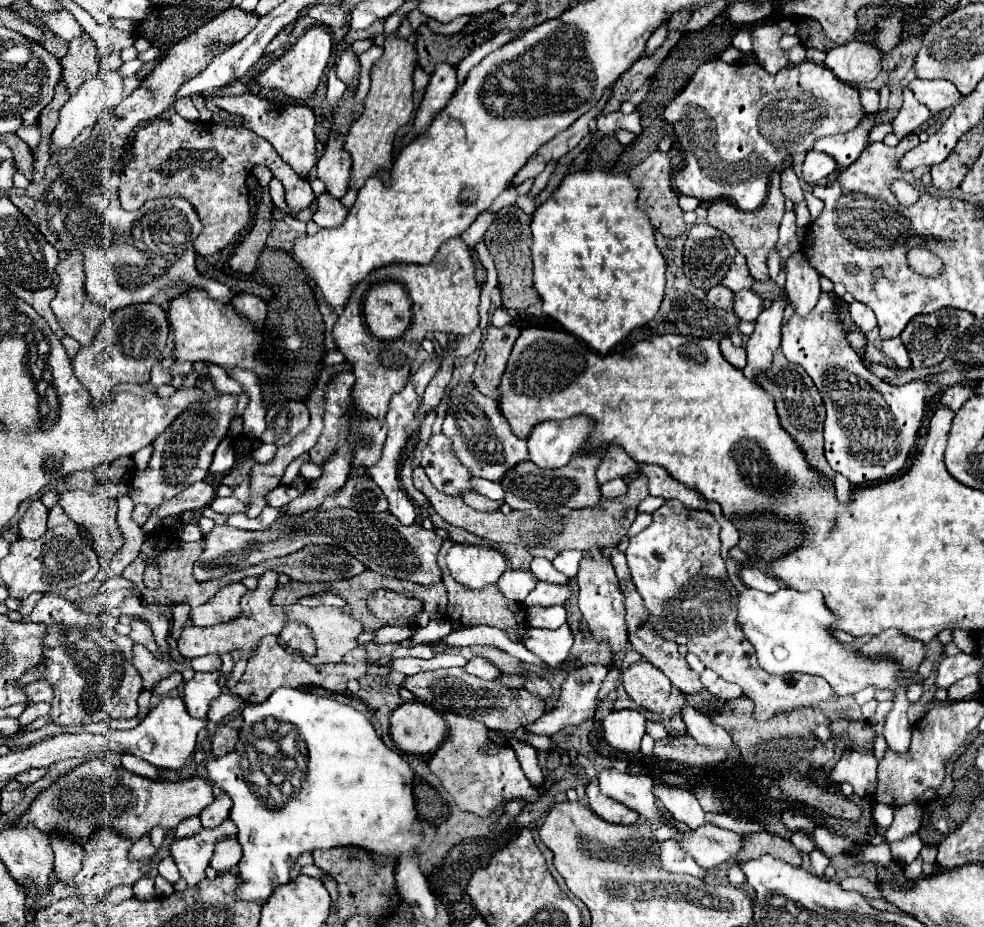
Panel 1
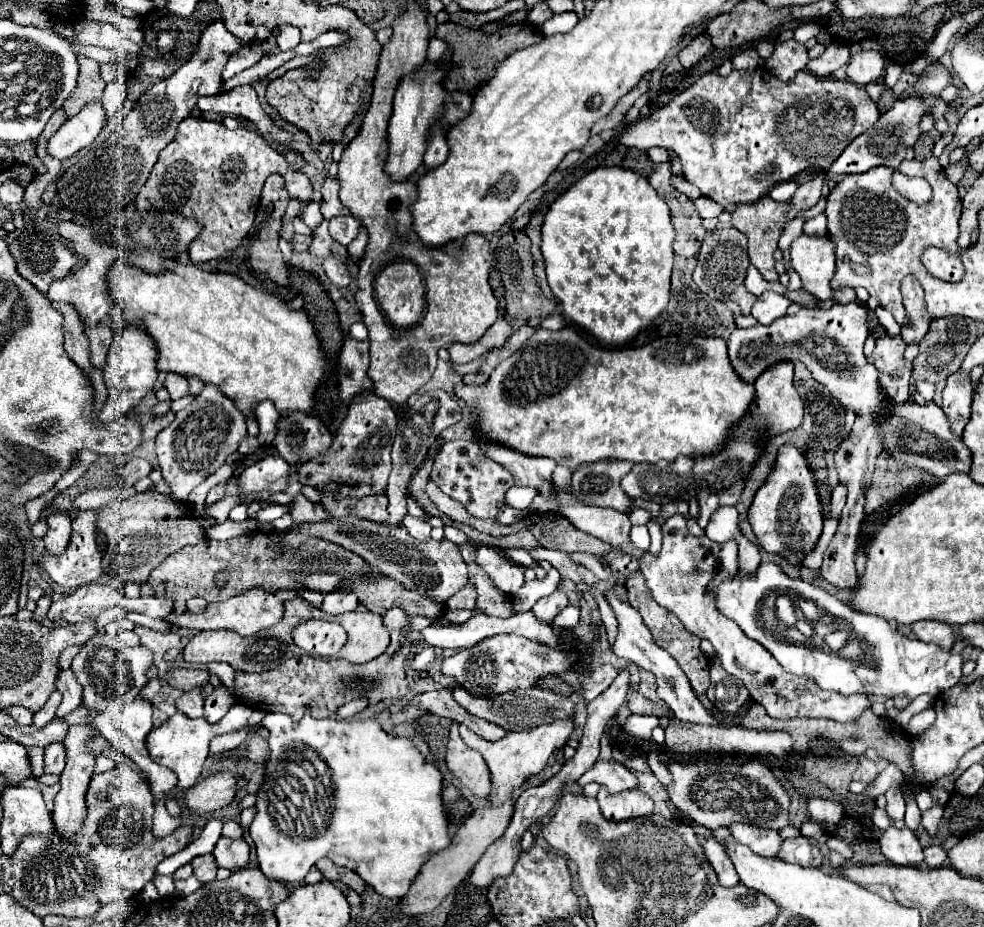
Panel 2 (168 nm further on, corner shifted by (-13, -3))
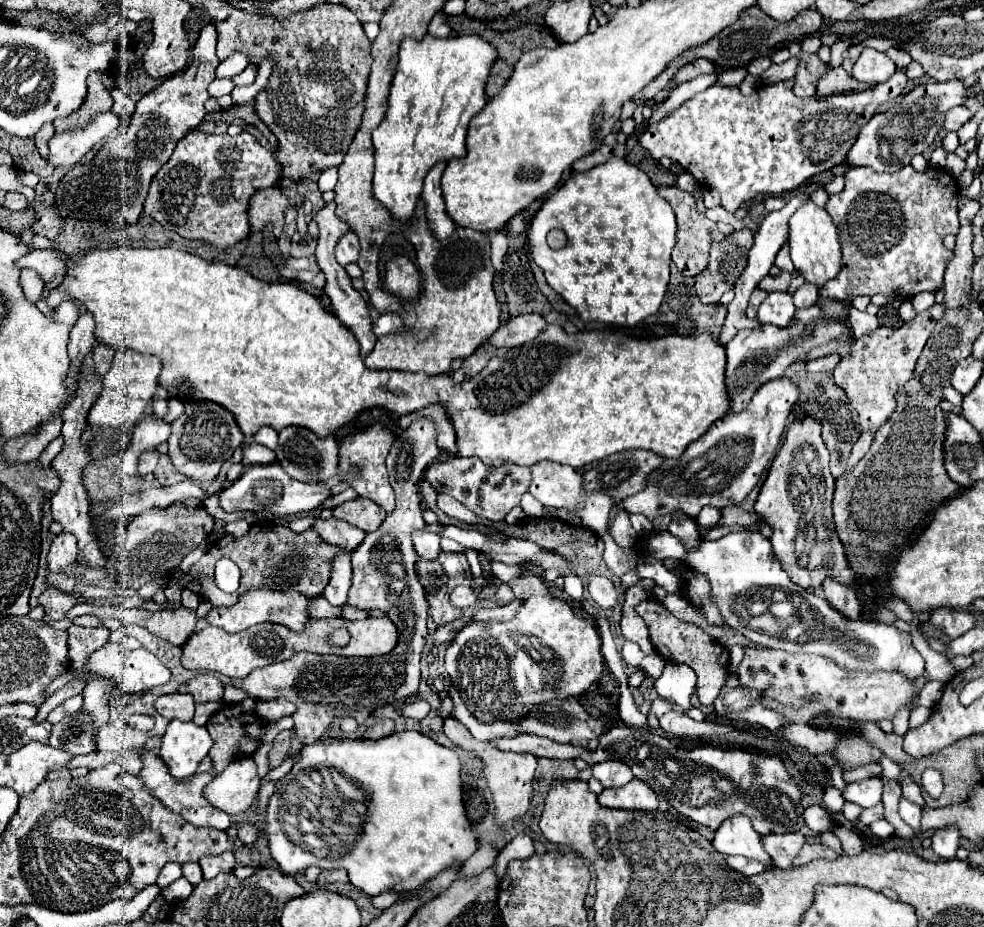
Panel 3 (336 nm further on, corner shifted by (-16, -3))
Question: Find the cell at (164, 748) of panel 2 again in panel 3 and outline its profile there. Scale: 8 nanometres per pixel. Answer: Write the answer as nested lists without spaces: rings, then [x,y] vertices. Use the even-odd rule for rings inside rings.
[[[172,720],[162,736],[160,756],[174,778],[188,778],[198,770],[202,758],[208,756],[210,746],[212,738],[206,726]]]

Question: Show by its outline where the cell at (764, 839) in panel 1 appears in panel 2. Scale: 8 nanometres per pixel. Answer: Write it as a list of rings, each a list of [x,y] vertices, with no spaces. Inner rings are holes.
[[[805,836],[795,838],[795,840],[785,840],[777,858],[791,864],[799,864],[803,868],[819,868],[823,862],[819,846]]]

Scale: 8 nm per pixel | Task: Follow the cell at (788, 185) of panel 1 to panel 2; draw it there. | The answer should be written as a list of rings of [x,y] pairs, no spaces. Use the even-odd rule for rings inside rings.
[[[789,180],[789,182],[785,182],[785,184],[777,184],[777,188],[773,188],[773,190],[769,192],[769,196],[771,196],[775,202],[787,202],[787,200],[793,196],[795,190],[797,190],[797,184],[795,184],[793,180]]]

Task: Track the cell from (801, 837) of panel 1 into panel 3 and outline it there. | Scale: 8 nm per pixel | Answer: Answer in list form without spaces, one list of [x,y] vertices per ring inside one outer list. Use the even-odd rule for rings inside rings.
[[[808,806],[806,812],[804,812],[804,822],[816,836],[832,830],[832,826],[834,826],[830,812],[822,806]]]

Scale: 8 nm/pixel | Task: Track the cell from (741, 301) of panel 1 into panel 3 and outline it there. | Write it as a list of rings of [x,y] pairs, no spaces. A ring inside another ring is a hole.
[[[772,292],[758,308],[758,322],[788,326],[794,318],[794,310],[796,306],[792,304],[792,296],[788,292]]]

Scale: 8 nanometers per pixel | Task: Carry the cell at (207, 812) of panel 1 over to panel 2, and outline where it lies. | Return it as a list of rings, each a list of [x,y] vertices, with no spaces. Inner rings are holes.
[[[225,820],[223,822],[223,836],[227,836],[227,838],[241,838],[243,836],[243,828],[235,820]]]

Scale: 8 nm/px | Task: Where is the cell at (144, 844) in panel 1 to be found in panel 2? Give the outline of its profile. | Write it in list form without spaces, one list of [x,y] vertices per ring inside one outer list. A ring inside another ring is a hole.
[[[99,634],[81,648],[77,658],[73,658],[71,670],[73,670],[75,678],[83,684],[83,708],[101,712],[95,718],[91,718],[89,724],[95,726],[99,730],[99,734],[105,736],[117,750],[121,750],[127,758],[131,758],[133,764],[137,766],[137,770],[141,770],[147,776],[151,794],[155,796],[153,836],[159,839],[171,835],[173,830],[178,827],[178,821],[170,821],[170,814],[165,810],[165,804],[163,804],[163,798],[173,790],[175,776],[173,776],[173,772],[169,772],[169,768],[151,760],[151,756],[145,748],[147,734],[153,730],[153,722],[151,722],[153,710],[151,710],[149,702],[145,702],[137,696],[137,692],[147,684],[147,680],[149,680],[147,670],[151,666],[153,666],[153,652],[149,648],[145,648],[145,646],[127,648],[127,646],[119,644],[117,640],[103,638],[103,634]]]

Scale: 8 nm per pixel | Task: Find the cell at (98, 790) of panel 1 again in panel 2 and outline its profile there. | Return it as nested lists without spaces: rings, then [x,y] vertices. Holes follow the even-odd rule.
[[[223,770],[213,776],[207,776],[193,788],[185,792],[185,806],[199,816],[213,814],[215,810],[227,808],[237,798],[237,778],[233,772]]]

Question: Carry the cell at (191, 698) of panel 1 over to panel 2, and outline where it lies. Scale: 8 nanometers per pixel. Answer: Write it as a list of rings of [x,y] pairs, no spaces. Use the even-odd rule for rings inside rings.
[[[195,688],[191,692],[181,694],[175,700],[177,710],[181,710],[181,714],[189,716],[189,718],[201,718],[203,716],[203,696],[201,696],[201,688]]]

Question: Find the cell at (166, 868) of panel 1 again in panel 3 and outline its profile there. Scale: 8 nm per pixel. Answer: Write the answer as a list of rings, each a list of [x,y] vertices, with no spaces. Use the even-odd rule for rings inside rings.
[[[186,862],[182,864],[182,872],[184,872],[184,878],[190,882],[190,884],[200,884],[202,882],[202,868],[198,862]]]

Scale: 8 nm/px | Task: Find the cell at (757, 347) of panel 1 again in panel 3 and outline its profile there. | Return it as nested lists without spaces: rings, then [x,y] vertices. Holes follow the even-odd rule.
[[[786,376],[762,384],[742,412],[726,414],[716,420],[716,424],[712,424],[700,440],[686,448],[684,456],[678,460],[664,460],[660,468],[648,474],[644,490],[628,496],[624,506],[630,512],[640,512],[654,522],[654,518],[674,510],[682,510],[690,518],[698,518],[704,506],[726,508],[740,504],[758,484],[768,460],[778,448],[788,416],[798,398],[798,386]]]

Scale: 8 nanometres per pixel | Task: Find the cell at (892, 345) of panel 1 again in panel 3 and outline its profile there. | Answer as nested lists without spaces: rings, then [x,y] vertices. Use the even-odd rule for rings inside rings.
[[[918,292],[910,300],[912,300],[912,306],[916,312],[924,312],[926,308],[934,306],[934,292]]]

